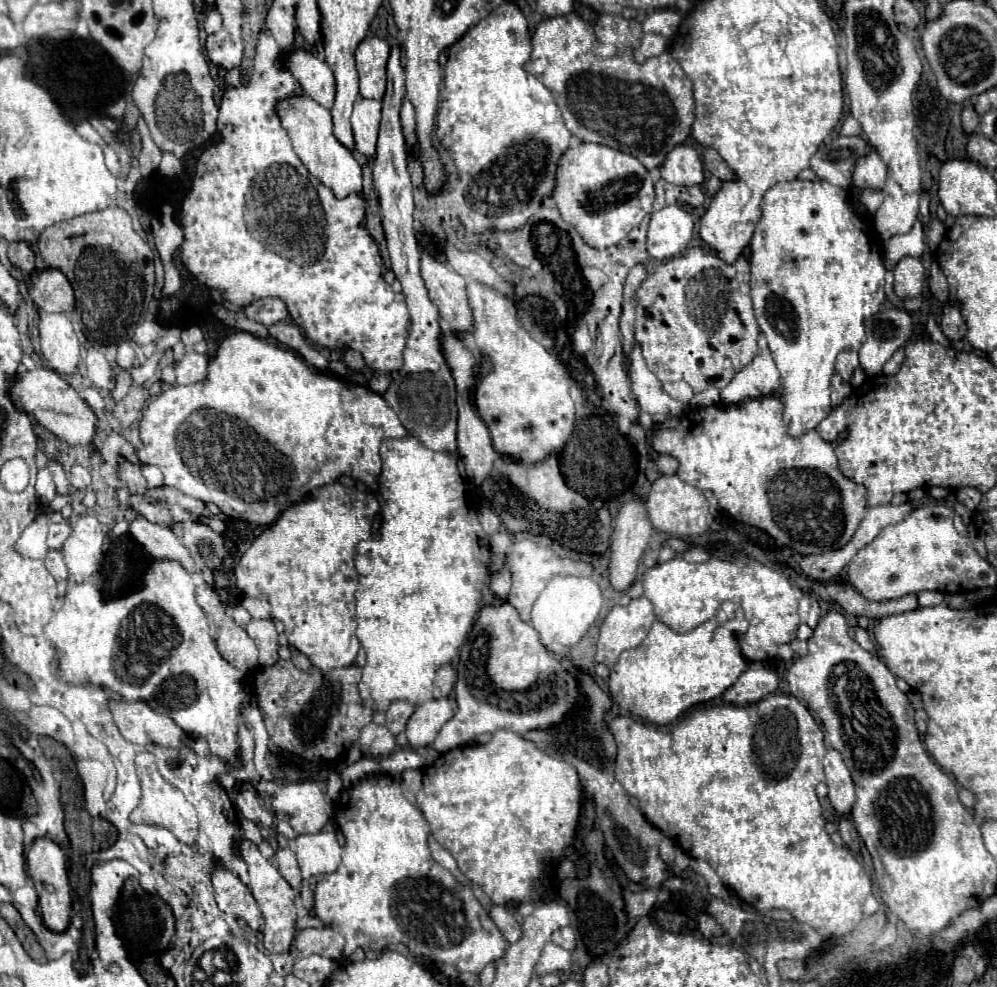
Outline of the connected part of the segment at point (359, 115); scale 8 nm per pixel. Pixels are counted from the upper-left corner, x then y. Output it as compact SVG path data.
M357 98L351 114L351 128L355 130L355 150L373 156L377 148L377 126L381 120L381 102Z

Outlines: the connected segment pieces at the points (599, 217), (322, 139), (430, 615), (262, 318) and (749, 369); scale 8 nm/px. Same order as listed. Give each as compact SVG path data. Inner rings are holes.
M583 142L577 148L569 148L559 160L557 184L551 198L561 218L577 230L587 246L605 250L619 244L651 212L655 194L647 170L633 156L601 144Z
M289 96L277 102L275 112L279 116L279 122L283 130L287 132L293 150L299 158L299 162L313 174L317 176L325 186L333 190L337 198L347 196L349 192L361 192L361 168L359 162L355 160L353 152L347 150L339 140L335 140L331 132L331 116L329 112L313 102L307 96Z
M415 436L385 440L385 442L381 442L379 452L381 452L381 462L383 462L383 472L381 472L381 480L379 480L379 486L381 486L379 500L381 500L381 512L383 512L385 524L381 526L379 536L371 536L369 540L359 542L355 546L355 552L353 552L353 568L359 576L359 584L357 584L357 590L355 590L355 620L357 620L355 634L357 634L357 640L359 640L361 648L365 650L365 656L367 656L367 662L363 666L363 678L361 678L357 688L359 688L361 702L373 712L385 712L389 708L389 704L395 702L395 700L405 700L411 706L419 706L419 704L423 704L431 698L431 688L433 688L433 680L435 680L437 670L441 666L449 664L459 654L459 648L465 642L467 630L471 628L471 624L473 624L473 620L475 620L475 616L477 616L477 612L483 604L481 588L485 588L485 580L487 580L487 574L489 574L489 560L491 560L489 542L487 542L487 536L481 530L481 524L477 520L477 512L469 510L469 506L467 506L467 496L465 496L467 476L465 476L465 470L463 470L463 462L457 454L429 450Z
M263 298L263 300L257 300L257 302L249 304L245 308L245 316L253 322L263 324L263 326L271 326L271 324L277 324L277 322L285 320L289 316L289 312L287 312L287 306L285 306L283 300Z
M759 338L759 352L751 364L743 366L729 384L721 390L721 400L725 404L737 404L747 398L767 396L773 388L779 386L777 368L769 356L765 338Z

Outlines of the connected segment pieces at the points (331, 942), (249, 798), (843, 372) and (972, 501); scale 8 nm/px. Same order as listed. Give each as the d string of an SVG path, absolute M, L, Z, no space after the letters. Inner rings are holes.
M329 926L307 928L307 930L299 930L297 932L293 946L299 950L301 956L319 954L319 956L335 960L343 952L343 936L337 934Z
M241 790L233 798L233 806L239 810L239 814L259 826L269 826L273 822L273 816L261 808L257 802L257 794L253 790Z
M843 352L837 356L837 362L835 362L835 370L837 374L841 376L841 380L845 384L851 382L851 376L855 372L855 368L859 368L859 358L857 358L857 352Z
M961 488L955 492L955 498L967 508L967 510L975 510L979 500L981 500L981 494L975 490L975 488Z

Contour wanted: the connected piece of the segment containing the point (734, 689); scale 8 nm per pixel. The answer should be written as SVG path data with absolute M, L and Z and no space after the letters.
M760 662L752 663L739 680L723 694L723 700L735 706L757 704L767 694L776 692L779 685L777 672Z

